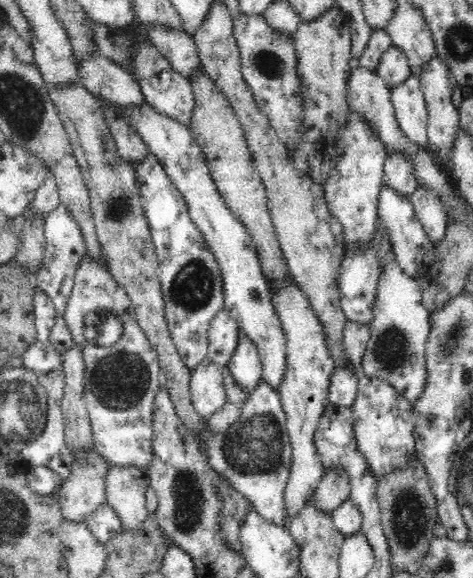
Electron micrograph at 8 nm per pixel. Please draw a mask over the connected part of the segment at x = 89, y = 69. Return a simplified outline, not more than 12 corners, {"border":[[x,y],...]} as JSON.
{"border":[[92,54],[78,65],[79,81],[118,106],[146,102],[134,75]]}

